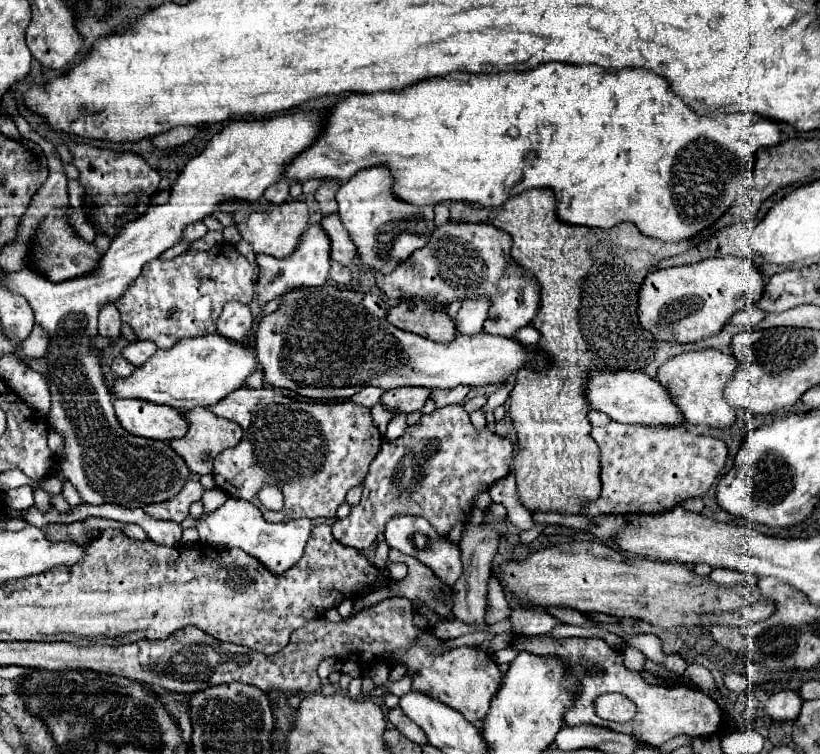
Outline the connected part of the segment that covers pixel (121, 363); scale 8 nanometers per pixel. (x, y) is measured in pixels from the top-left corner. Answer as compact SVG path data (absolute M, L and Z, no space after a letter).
M116 356L114 360L112 360L112 372L118 376L118 378L126 378L126 376L130 376L132 372L134 372L134 364L132 362L128 362L124 356Z

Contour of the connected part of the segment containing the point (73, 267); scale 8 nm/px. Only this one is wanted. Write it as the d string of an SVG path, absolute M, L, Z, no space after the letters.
M52 210L48 216L44 216L44 220L34 230L34 238L30 242L26 258L26 266L30 270L38 272L40 276L48 276L48 280L52 282L64 282L64 280L74 280L78 276L86 276L94 268L98 268L98 260L102 258L102 254L96 250L96 244L84 242L74 232L74 228L70 228L66 218L68 212L64 210Z

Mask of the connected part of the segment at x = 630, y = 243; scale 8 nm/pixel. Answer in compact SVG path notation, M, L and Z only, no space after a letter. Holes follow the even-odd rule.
M528 190L520 196L510 198L502 208L474 208L468 204L450 202L450 218L452 222L488 222L514 238L512 258L524 268L530 276L534 276L540 284L540 310L532 320L532 326L540 332L540 342L536 348L548 352L546 356L554 356L554 368L546 368L546 372L534 372L532 368L522 368L518 372L514 390L510 392L510 418L518 436L518 454L514 460L514 474L518 482L518 496L522 504L530 510L556 510L560 514L578 514L586 500L598 498L600 492L600 452L596 442L590 436L590 420L588 412L592 410L586 404L586 396L582 396L582 388L586 388L586 368L612 370L642 370L656 378L658 368L676 354L690 350L690 344L676 342L658 342L650 332L642 328L636 316L638 292L644 276L652 272L652 268L664 258L672 258L684 254L694 246L694 242L668 244L656 238L644 236L634 224L622 222L612 230L586 228L586 226L570 226L556 218L554 212L556 200L550 190ZM614 276L630 276L630 280L614 280Z

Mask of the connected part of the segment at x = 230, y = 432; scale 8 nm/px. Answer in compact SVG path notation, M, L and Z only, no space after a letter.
M194 408L190 412L186 412L186 420L188 420L188 434L184 438L178 438L178 440L172 440L170 446L184 458L184 462L188 464L188 468L194 472L194 474L212 474L212 464L214 464L214 458L226 450L226 448L232 448L240 442L242 438L242 428L226 418L220 418L216 414L212 414L208 408Z

